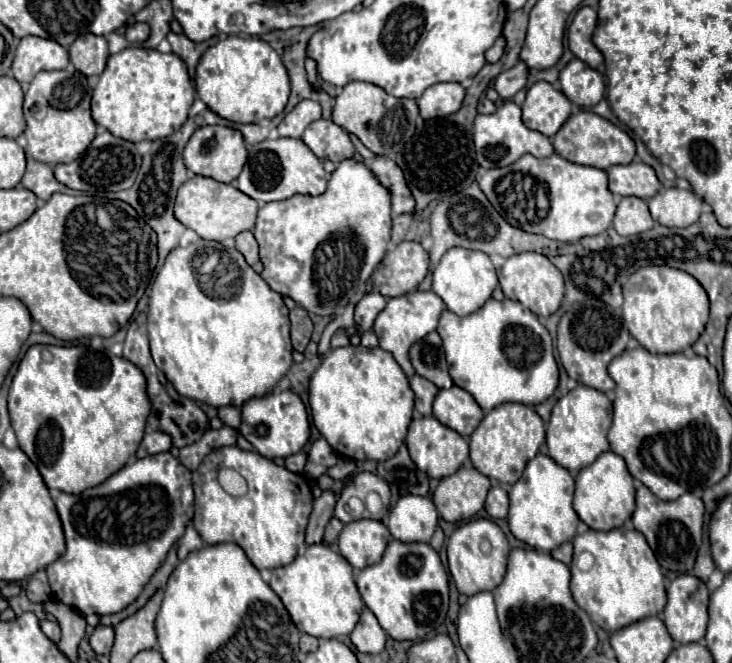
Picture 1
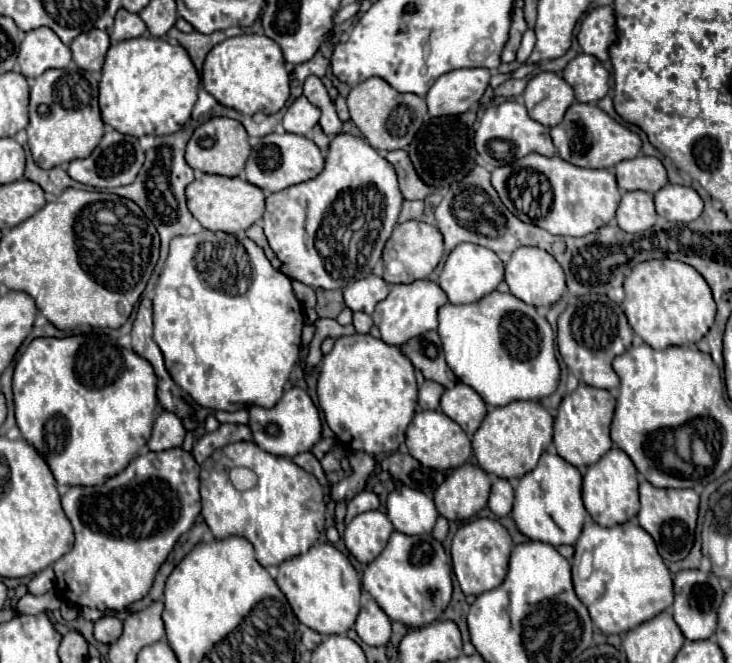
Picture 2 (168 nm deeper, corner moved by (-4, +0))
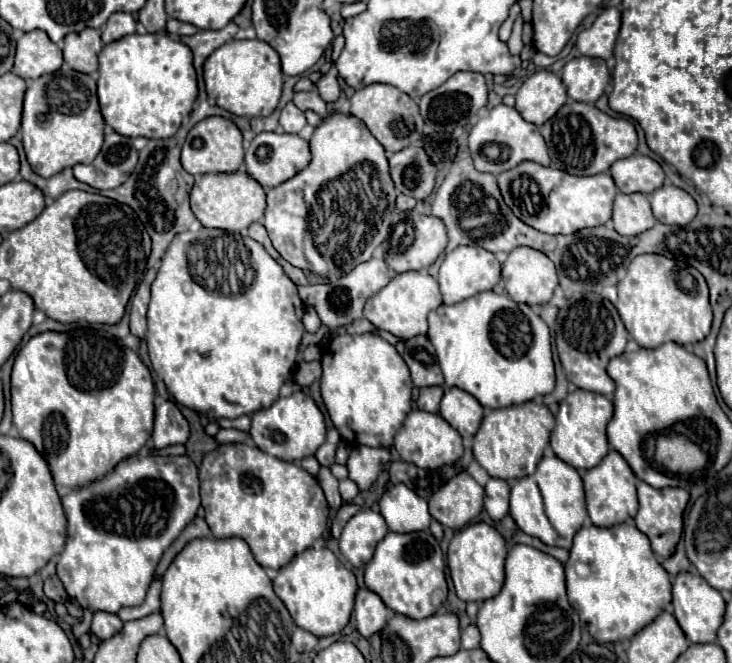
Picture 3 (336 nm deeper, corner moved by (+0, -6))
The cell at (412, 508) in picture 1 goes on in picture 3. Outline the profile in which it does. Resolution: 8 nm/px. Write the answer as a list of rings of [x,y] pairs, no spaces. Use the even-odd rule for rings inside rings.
[[[392,485],[380,499],[380,513],[386,519],[390,531],[412,533],[428,529],[432,517],[428,503],[406,485]]]

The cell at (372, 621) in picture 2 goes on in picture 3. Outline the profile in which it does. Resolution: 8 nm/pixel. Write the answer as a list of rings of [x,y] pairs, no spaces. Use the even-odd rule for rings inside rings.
[[[362,589],[356,595],[354,613],[356,613],[356,623],[358,623],[358,633],[364,639],[370,639],[374,633],[378,633],[386,625],[388,607],[382,603],[382,599],[376,593]]]

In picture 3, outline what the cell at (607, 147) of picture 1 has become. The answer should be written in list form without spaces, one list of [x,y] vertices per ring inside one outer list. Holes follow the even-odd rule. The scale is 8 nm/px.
[[[568,99],[568,103],[540,127],[540,133],[546,139],[552,167],[562,169],[570,175],[604,173],[614,161],[634,155],[638,145],[636,129],[630,121],[614,119],[594,105],[578,103],[574,99]]]

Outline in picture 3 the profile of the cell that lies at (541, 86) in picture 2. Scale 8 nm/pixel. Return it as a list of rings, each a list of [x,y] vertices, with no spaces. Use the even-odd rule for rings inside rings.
[[[536,71],[518,89],[516,109],[526,121],[540,127],[544,125],[544,121],[548,121],[548,117],[554,117],[558,113],[560,105],[564,105],[566,99],[566,85],[556,73]]]

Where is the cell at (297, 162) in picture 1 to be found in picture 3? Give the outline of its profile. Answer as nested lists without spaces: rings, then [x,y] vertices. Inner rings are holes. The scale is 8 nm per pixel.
[[[260,133],[252,139],[248,151],[246,151],[246,171],[252,179],[256,179],[262,187],[276,187],[288,179],[292,179],[296,173],[300,173],[300,169],[304,169],[308,165],[308,161],[312,159],[310,153],[310,145],[308,141],[304,141],[298,135],[288,135],[288,133]]]

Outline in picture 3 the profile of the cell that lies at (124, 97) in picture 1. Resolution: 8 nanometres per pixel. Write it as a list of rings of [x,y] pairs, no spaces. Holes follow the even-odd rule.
[[[126,35],[114,43],[102,47],[98,55],[98,101],[106,125],[124,137],[146,137],[146,139],[164,139],[172,137],[182,119],[190,115],[192,105],[198,97],[196,71],[192,67],[192,51],[188,45],[170,39],[168,35]]]

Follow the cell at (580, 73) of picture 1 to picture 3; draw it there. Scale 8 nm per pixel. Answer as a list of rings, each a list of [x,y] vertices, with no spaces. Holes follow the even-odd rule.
[[[576,57],[568,61],[560,77],[568,87],[568,95],[574,101],[588,101],[588,103],[596,103],[610,81],[606,63],[602,59],[592,57]]]

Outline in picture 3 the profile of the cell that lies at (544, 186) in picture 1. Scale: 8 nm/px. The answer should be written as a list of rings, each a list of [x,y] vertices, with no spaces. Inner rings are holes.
[[[522,161],[514,169],[500,173],[498,189],[504,197],[504,203],[512,209],[512,213],[516,213],[516,217],[520,217],[520,221],[548,235],[568,235],[608,223],[616,197],[616,185],[610,173],[576,177],[534,161]]]

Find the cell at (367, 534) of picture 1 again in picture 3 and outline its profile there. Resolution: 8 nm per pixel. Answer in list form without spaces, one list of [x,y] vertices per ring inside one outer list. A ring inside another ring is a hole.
[[[370,509],[358,511],[340,535],[340,551],[354,567],[364,567],[386,533],[388,525],[380,513]]]

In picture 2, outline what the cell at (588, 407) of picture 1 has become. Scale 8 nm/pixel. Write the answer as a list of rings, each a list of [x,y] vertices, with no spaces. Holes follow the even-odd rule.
[[[580,383],[570,395],[566,395],[560,403],[556,421],[554,421],[554,445],[560,457],[564,457],[574,467],[594,465],[610,447],[610,421],[614,415],[616,399],[610,391],[590,387]]]

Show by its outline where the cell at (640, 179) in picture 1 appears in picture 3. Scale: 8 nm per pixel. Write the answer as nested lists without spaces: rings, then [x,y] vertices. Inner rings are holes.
[[[638,153],[616,161],[610,173],[622,193],[652,193],[664,185],[662,167],[654,159]]]

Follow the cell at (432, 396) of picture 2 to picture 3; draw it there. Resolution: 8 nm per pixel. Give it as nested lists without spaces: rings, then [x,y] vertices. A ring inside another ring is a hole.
[[[428,387],[428,389],[420,389],[416,407],[420,411],[428,411],[428,413],[438,413],[438,405],[442,401],[442,387]]]

